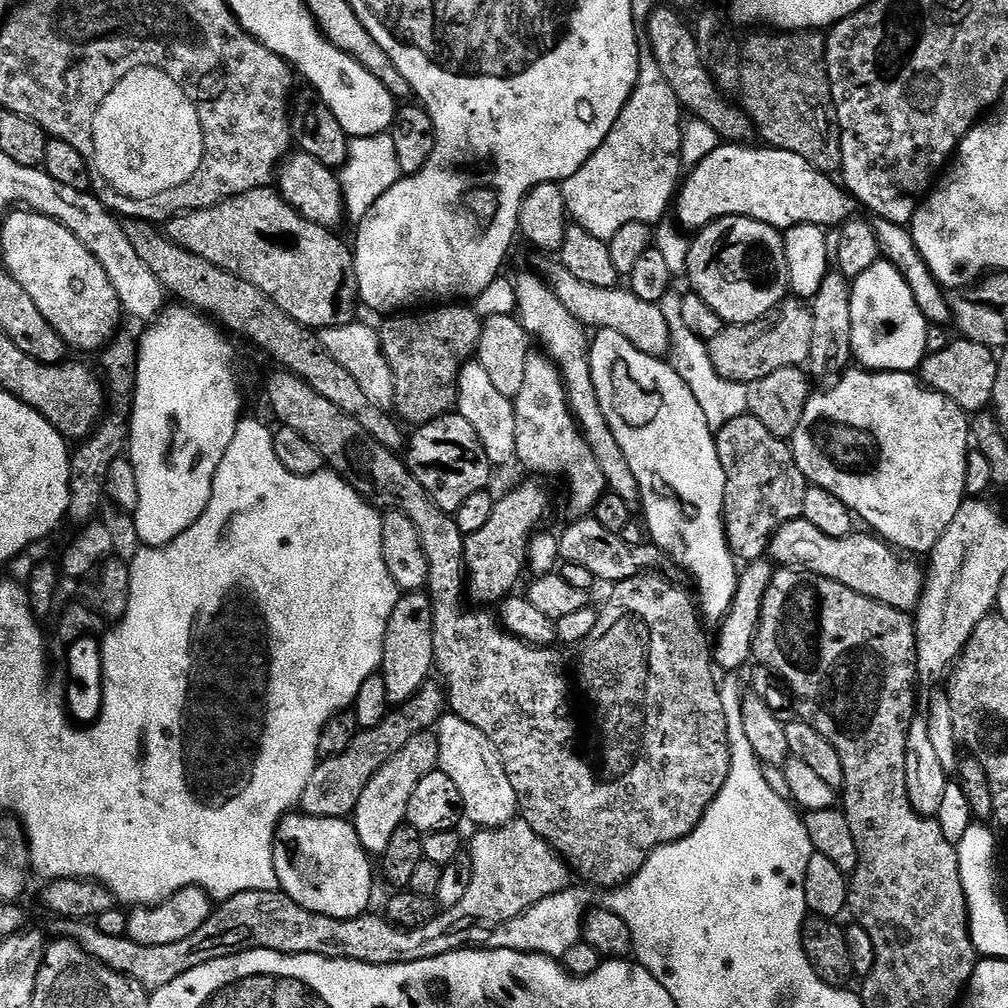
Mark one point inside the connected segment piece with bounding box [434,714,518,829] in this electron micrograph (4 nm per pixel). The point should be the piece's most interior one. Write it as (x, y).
(464, 750)

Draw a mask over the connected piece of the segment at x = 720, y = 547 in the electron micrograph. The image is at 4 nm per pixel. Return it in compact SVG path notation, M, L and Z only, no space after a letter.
M608 329L597 331L591 337L588 358L592 371L590 387L597 391L605 421L637 484L639 511L644 514L649 538L678 567L685 568L696 579L696 588L700 591L698 608L700 612L704 611L705 618L713 622L723 620L736 593L738 561L729 551L724 534L724 471L716 453L713 430L708 427L691 390L673 365L635 349L620 333Z

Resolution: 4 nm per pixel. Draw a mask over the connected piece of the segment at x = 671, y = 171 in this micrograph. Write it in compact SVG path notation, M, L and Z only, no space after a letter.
M641 51L636 85L632 87L630 98L624 103L624 108L618 114L614 126L608 130L606 138L602 142L602 146L598 146L598 150L594 150L594 154L590 154L590 158L586 158L586 162L583 166L580 167L569 180L563 181L562 191L564 194L564 211L570 217L571 223L573 220L573 222L584 231L584 234L587 234L591 239L597 242L607 242L612 240L614 234L618 234L618 230L622 230L622 226L626 226L627 224L655 225L655 220L658 219L667 208L669 211L670 201L673 199L674 193L678 188L678 176L676 180L678 160L676 154L678 156L680 152L680 141L678 142L678 136L680 134L680 116L682 117L681 106L676 100L674 90L670 90L670 86L662 78L662 70L658 70L658 62L652 56L651 51Z

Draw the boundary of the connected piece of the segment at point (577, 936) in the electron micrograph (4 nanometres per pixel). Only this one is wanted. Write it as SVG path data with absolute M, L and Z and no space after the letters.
M569 886L550 898L542 898L542 902L538 902L518 918L498 926L490 933L491 947L509 948L515 952L537 952L540 956L563 958L566 950L577 947L582 940L582 921L589 908L588 896L583 892L585 889L580 888Z

